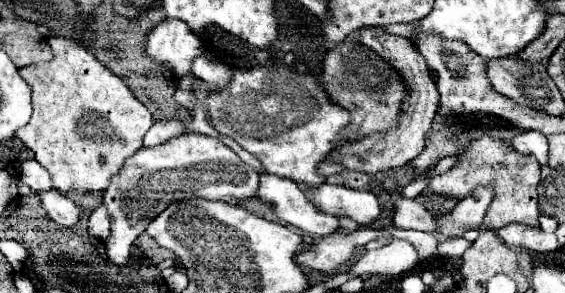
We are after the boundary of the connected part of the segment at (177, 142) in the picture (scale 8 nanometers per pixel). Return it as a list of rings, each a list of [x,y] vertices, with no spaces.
[[[182,133],[158,147],[140,149],[124,163],[120,173],[104,191],[104,205],[108,207],[112,223],[112,233],[108,237],[108,257],[114,265],[124,265],[130,259],[130,249],[136,237],[172,201],[204,197],[236,205],[244,199],[256,197],[256,189],[258,173],[242,163],[240,157],[218,137]]]

